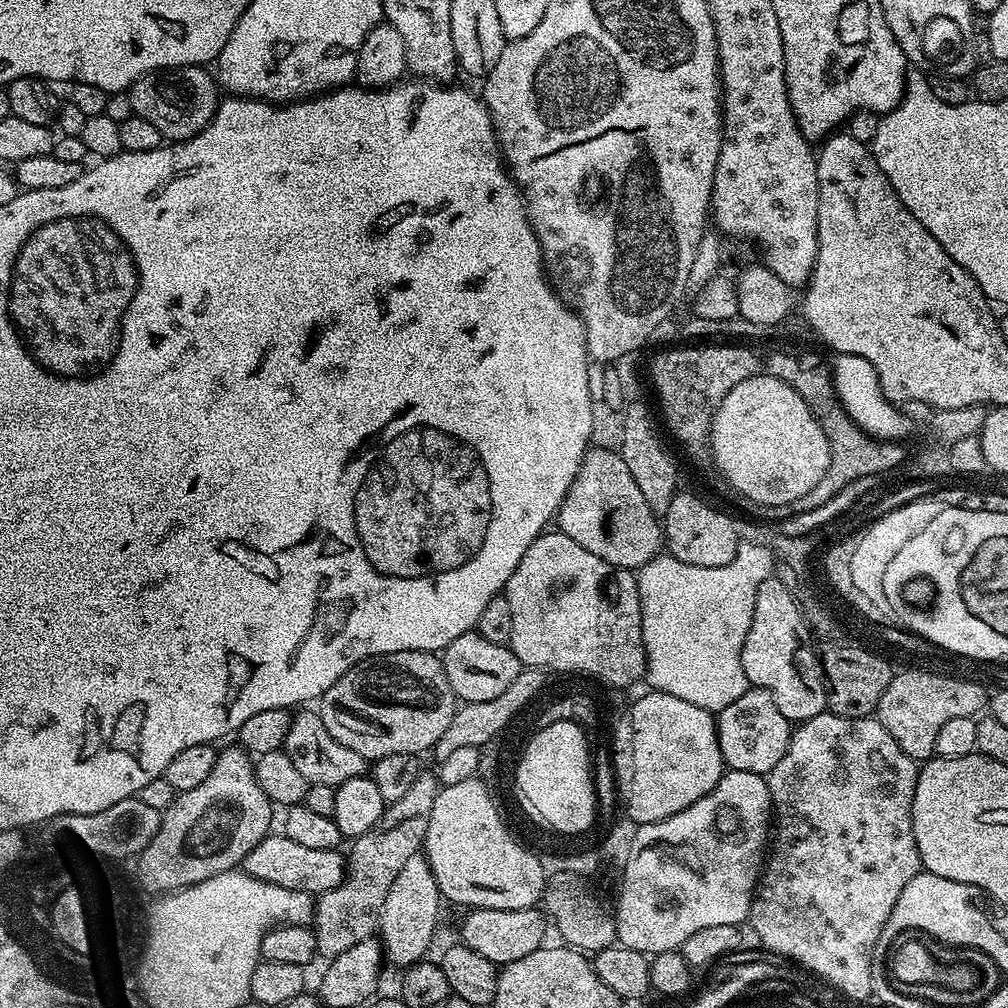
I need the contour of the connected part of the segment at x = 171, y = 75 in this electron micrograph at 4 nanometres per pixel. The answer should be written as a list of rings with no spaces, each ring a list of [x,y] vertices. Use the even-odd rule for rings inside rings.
[[[198,64],[185,68],[165,68],[162,72],[148,72],[145,76],[139,76],[131,88],[127,89],[133,113],[146,118],[146,122],[155,126],[168,142],[194,138],[194,134],[198,134],[209,124],[212,115],[216,113],[218,103],[216,92],[218,93],[218,84],[213,73],[207,67]]]

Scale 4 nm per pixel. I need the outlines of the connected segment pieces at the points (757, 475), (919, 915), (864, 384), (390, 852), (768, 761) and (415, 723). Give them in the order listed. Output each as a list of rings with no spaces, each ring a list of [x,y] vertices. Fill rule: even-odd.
[[[767,374],[738,382],[722,398],[712,418],[710,443],[715,471],[720,471],[741,497],[766,507],[786,507],[802,498],[822,480],[831,460],[830,442],[802,394]]]
[[[921,870],[914,878],[910,878],[910,882],[906,882],[902,894],[898,894],[898,902],[894,902],[894,910],[890,918],[886,918],[886,926],[882,926],[876,953],[881,953],[889,937],[905,926],[918,927],[929,937],[944,940],[948,945],[953,940],[972,940],[972,924],[980,920],[982,908],[968,901],[968,892],[969,885]]]
[[[837,352],[831,357],[832,381],[834,390],[850,418],[865,432],[878,441],[907,441],[907,436],[914,432],[914,425],[909,416],[904,413],[903,407],[897,406],[882,394],[882,386],[878,382],[878,374],[866,358],[858,354]]]
[[[422,774],[410,786],[410,791],[398,802],[387,805],[380,821],[366,834],[355,837],[351,841],[352,853],[346,856],[346,875],[344,880],[332,890],[326,890],[315,897],[316,900],[316,951],[321,957],[333,958],[348,950],[350,946],[355,946],[363,939],[370,939],[374,936],[380,923],[380,911],[386,902],[386,894],[390,894],[390,886],[394,883],[394,878],[398,878],[398,870],[402,870],[402,865],[406,863],[415,852],[421,851],[424,847],[424,836],[428,832],[430,824],[430,810],[434,810],[434,798],[442,791],[435,775]]]
[[[749,687],[742,698],[730,702],[730,706],[720,709],[716,722],[716,733],[724,763],[731,771],[749,772],[767,777],[769,772],[782,762],[792,741],[794,728],[778,710],[778,702],[766,690]]]
[[[402,650],[369,656],[346,670],[320,697],[318,718],[342,746],[350,746],[374,762],[386,754],[424,754],[427,748],[435,749],[457,707],[454,690],[446,682],[443,659],[435,652]]]

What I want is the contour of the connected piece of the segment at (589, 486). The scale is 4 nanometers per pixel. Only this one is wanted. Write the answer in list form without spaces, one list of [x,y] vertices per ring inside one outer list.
[[[589,447],[584,453],[582,466],[559,512],[556,513],[555,523],[558,525],[558,531],[566,534],[566,538],[574,538],[574,542],[578,542],[578,546],[583,546],[585,550],[590,550],[590,554],[598,554],[598,558],[629,570],[639,570],[643,564],[661,555],[662,545],[665,543],[661,521],[638,490],[638,485],[619,451],[611,447]]]

